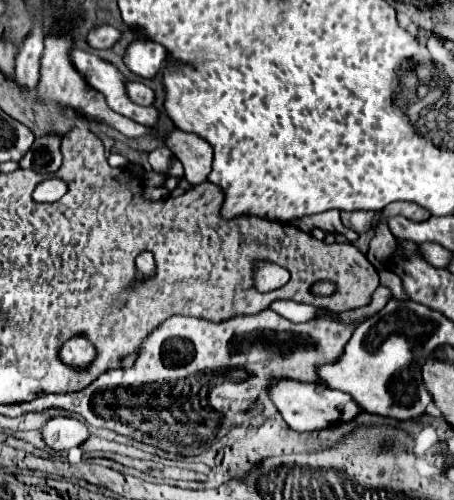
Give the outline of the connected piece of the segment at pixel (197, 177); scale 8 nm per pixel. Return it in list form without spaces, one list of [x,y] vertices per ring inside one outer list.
[[[173,129],[173,133],[167,137],[167,147],[183,163],[185,179],[189,181],[189,185],[195,187],[207,181],[213,161],[209,143],[205,143],[197,135],[187,135],[179,129]]]

